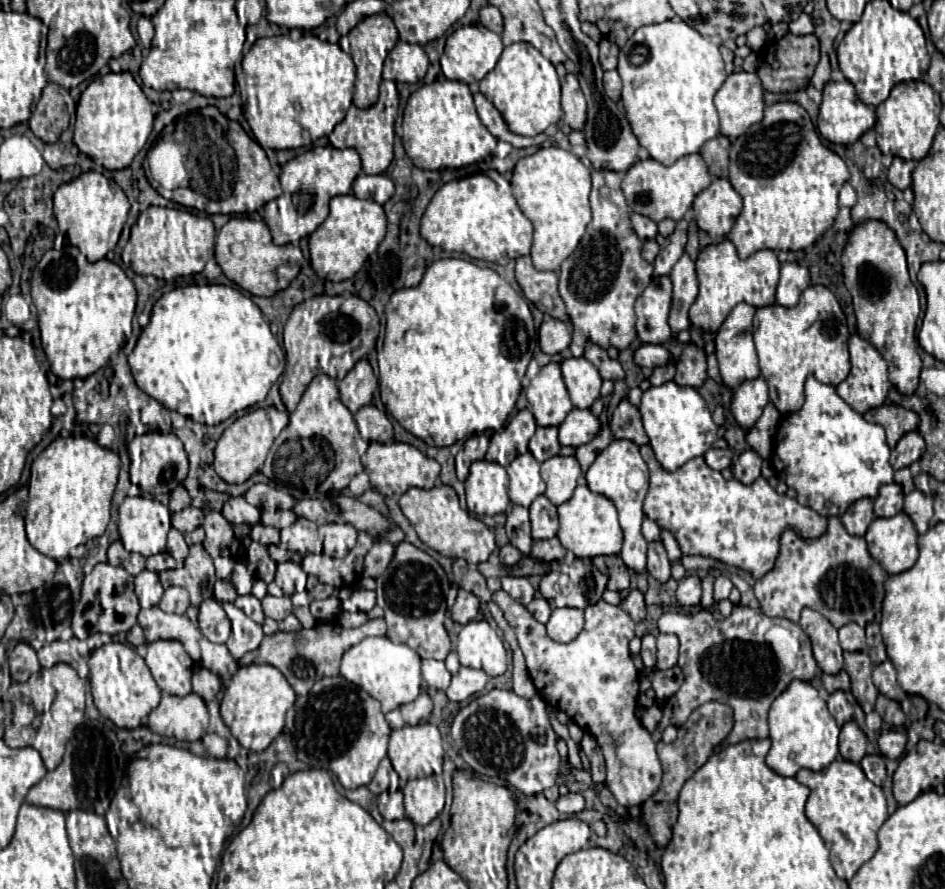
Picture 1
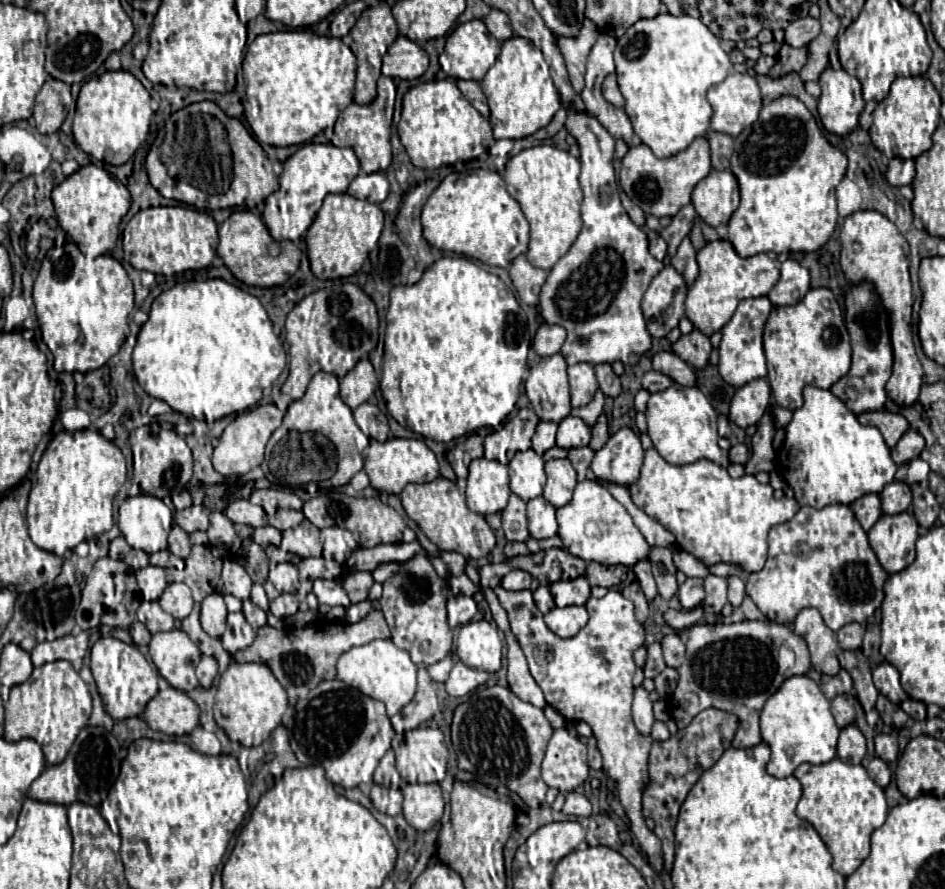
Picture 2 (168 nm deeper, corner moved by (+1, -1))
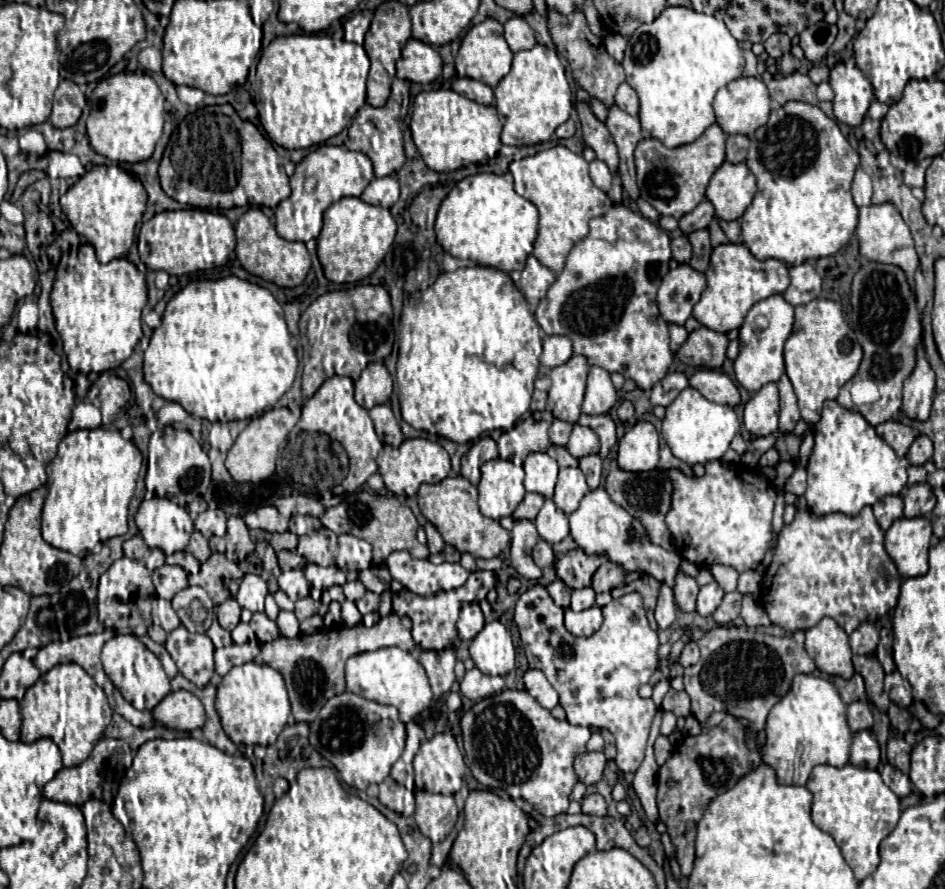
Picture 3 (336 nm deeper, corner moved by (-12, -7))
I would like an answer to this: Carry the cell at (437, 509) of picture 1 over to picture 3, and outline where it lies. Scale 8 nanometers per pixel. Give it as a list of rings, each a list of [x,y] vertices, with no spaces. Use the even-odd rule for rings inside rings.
[[[462,475],[458,477],[446,477],[440,483],[424,483],[418,489],[418,505],[424,513],[424,517],[434,523],[434,527],[440,531],[442,539],[456,547],[460,553],[470,553],[472,557],[496,557],[500,551],[506,551],[510,547],[510,533],[494,519],[484,517],[478,509],[478,489],[464,479]]]

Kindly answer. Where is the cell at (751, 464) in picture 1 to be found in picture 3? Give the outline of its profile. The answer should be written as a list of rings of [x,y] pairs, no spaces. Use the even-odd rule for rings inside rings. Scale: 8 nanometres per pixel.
[[[782,375],[778,379],[778,389],[780,389],[780,433],[788,433],[794,429],[794,425],[800,419],[800,409],[798,409],[798,399],[794,393],[794,387],[788,379],[788,375]]]

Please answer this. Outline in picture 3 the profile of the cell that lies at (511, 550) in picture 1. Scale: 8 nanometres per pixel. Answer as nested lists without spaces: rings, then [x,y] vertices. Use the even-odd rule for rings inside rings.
[[[540,539],[538,545],[534,547],[532,557],[534,557],[534,563],[536,563],[540,569],[544,569],[544,567],[552,567],[554,561],[556,561],[552,547],[550,547],[546,541],[542,541],[542,539]]]

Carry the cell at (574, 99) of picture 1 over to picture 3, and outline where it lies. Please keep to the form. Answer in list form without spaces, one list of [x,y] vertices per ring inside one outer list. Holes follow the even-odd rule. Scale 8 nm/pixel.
[[[614,205],[604,217],[590,221],[590,233],[572,247],[566,267],[538,303],[534,315],[546,335],[566,335],[572,339],[574,353],[586,355],[590,365],[604,367],[610,373],[618,371],[626,379],[632,379],[640,389],[652,389],[664,379],[672,365],[668,325],[660,317],[656,305],[656,293],[662,277],[668,273],[670,257],[668,233],[660,229],[658,223],[652,223],[622,205]]]

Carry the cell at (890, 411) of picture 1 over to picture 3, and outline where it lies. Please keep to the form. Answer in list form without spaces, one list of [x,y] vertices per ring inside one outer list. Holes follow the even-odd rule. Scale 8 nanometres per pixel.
[[[886,421],[876,427],[876,433],[896,451],[898,457],[904,457],[908,453],[908,447],[914,441],[914,433],[910,427],[898,423],[898,421]]]

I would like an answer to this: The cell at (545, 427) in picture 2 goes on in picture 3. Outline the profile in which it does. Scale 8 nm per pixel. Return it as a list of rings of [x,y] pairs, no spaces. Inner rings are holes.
[[[554,419],[552,425],[550,425],[550,441],[552,441],[554,445],[566,445],[572,427],[574,427],[572,423],[564,423],[564,421],[560,421],[560,419]]]

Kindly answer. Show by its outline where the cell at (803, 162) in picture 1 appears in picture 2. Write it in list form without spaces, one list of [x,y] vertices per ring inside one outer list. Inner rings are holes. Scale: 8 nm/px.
[[[779,97],[765,105],[759,119],[735,139],[735,151],[731,155],[731,173],[739,181],[741,205],[729,219],[729,241],[739,257],[751,257],[757,253],[797,253],[817,251],[823,247],[837,223],[835,189],[845,177],[847,157],[835,149],[823,135],[815,117],[797,97]]]

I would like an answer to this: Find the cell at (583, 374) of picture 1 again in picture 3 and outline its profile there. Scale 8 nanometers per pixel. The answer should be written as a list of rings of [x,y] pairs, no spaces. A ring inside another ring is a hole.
[[[590,367],[586,395],[582,403],[582,413],[586,415],[604,415],[618,401],[618,391],[610,381],[610,373],[602,367]]]

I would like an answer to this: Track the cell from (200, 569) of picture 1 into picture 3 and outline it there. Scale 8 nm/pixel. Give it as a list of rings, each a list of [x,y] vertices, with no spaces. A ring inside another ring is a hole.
[[[213,552],[212,557],[201,564],[199,573],[188,577],[188,584],[203,587],[212,597],[214,605],[220,605],[234,597],[242,577],[244,573],[238,565],[230,563],[224,553]]]

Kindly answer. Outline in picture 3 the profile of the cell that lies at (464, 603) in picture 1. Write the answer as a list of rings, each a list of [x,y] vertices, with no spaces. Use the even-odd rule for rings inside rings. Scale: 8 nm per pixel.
[[[472,603],[472,605],[466,605],[462,607],[460,611],[460,619],[456,623],[456,631],[458,631],[458,637],[460,639],[474,639],[484,627],[484,615],[478,607],[478,603]]]

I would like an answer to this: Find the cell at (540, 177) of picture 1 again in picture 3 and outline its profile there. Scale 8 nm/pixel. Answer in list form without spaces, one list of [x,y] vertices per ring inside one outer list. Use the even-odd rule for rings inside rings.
[[[556,145],[532,157],[524,157],[522,177],[526,187],[524,197],[532,201],[540,211],[540,227],[532,253],[550,271],[560,273],[564,269],[568,251],[576,241],[588,235],[588,221],[592,217],[606,215],[612,203],[608,195],[592,183],[588,175],[588,161],[582,155],[572,153],[564,145]]]

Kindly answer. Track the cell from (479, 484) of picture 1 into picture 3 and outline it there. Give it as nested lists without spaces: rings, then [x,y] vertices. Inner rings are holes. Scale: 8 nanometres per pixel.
[[[492,459],[482,467],[480,491],[480,511],[490,519],[502,519],[514,513],[526,489],[522,485],[524,469],[516,467],[512,461]]]

